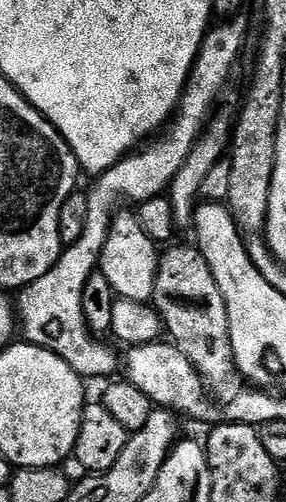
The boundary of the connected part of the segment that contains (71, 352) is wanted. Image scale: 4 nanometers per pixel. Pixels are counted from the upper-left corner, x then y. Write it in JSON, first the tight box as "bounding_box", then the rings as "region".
{"bounding_box":[18,17,248,381],"region":[[[232,17],[227,21],[220,21],[224,23],[218,24],[217,27],[215,24],[209,30],[192,66],[192,78],[184,86],[184,95],[170,126],[159,138],[152,141],[157,143],[149,142],[125,155],[109,171],[99,176],[93,182],[96,184],[92,188],[87,188],[90,210],[86,216],[86,230],[82,232],[82,237],[78,237],[72,247],[63,248],[60,259],[50,269],[50,273],[46,273],[19,292],[18,327],[22,335],[24,331],[23,338],[50,353],[58,353],[58,357],[62,357],[66,365],[70,365],[70,369],[74,369],[74,373],[78,373],[85,381],[104,378],[107,380],[112,377],[107,375],[114,374],[119,367],[121,370],[122,359],[121,356],[120,359],[116,356],[115,346],[103,347],[100,344],[103,342],[97,341],[88,330],[86,317],[82,313],[84,283],[90,281],[92,274],[99,268],[102,245],[106,245],[113,217],[125,205],[132,205],[128,203],[139,205],[165,194],[171,188],[178,169],[182,169],[202,132],[209,126],[208,118],[211,117],[216,102],[223,97],[224,90],[240,63],[240,54],[248,43],[248,23],[240,18]]]}

